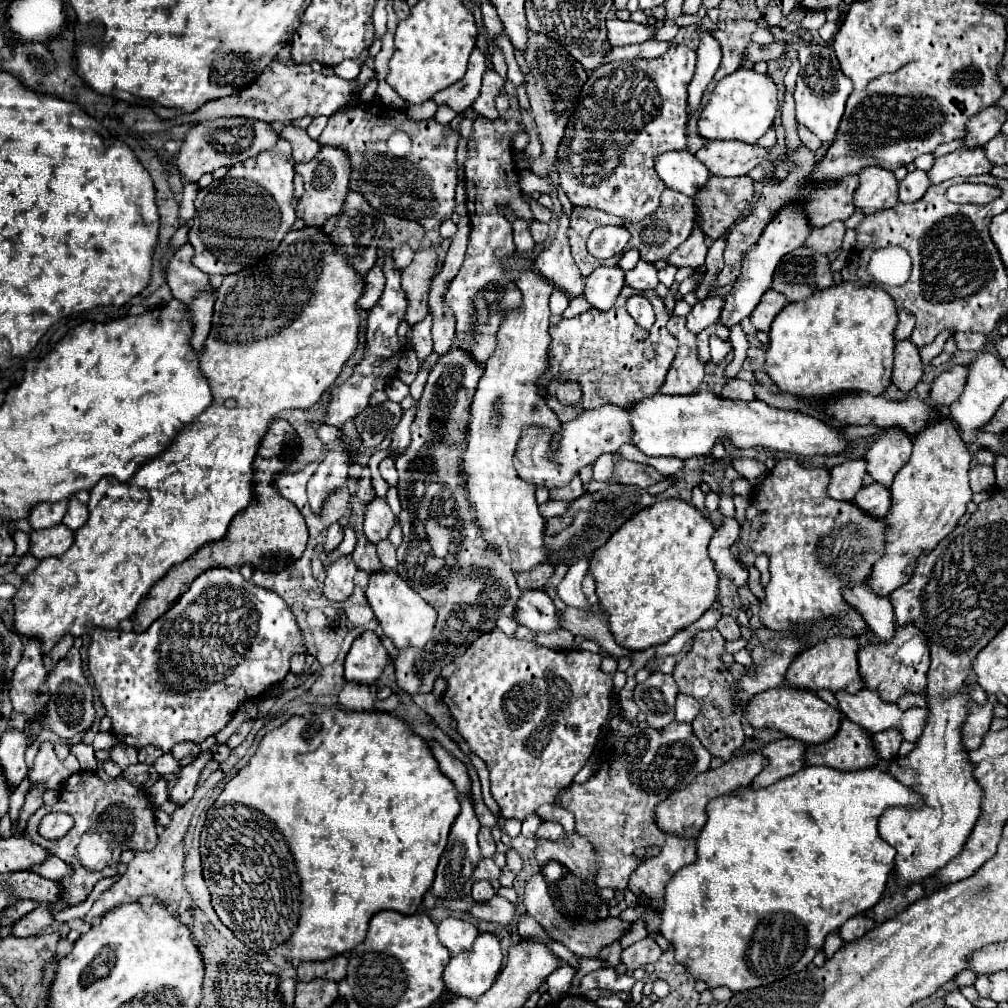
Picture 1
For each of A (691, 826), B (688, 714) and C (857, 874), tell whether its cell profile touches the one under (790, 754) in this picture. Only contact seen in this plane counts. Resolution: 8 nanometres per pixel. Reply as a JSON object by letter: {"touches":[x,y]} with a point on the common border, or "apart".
{"A":{"touches":[762,768]},"B":"apart","C":{"touches":[778,780]}}

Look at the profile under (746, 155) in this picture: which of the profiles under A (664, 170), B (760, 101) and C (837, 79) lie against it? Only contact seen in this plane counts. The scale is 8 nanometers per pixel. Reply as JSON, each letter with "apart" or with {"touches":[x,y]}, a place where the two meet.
{"A":{"touches":[703,164]},"B":{"touches":[731,139]},"C":"apart"}

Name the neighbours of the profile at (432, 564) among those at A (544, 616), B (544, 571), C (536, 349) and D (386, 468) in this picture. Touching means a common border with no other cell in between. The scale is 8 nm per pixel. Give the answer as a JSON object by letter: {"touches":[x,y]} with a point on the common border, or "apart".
{"A":{"touches":[516,605]},"B":{"touches":[517,583]},"C":{"touches":[482,531]},"D":{"touches":[397,473]}}

